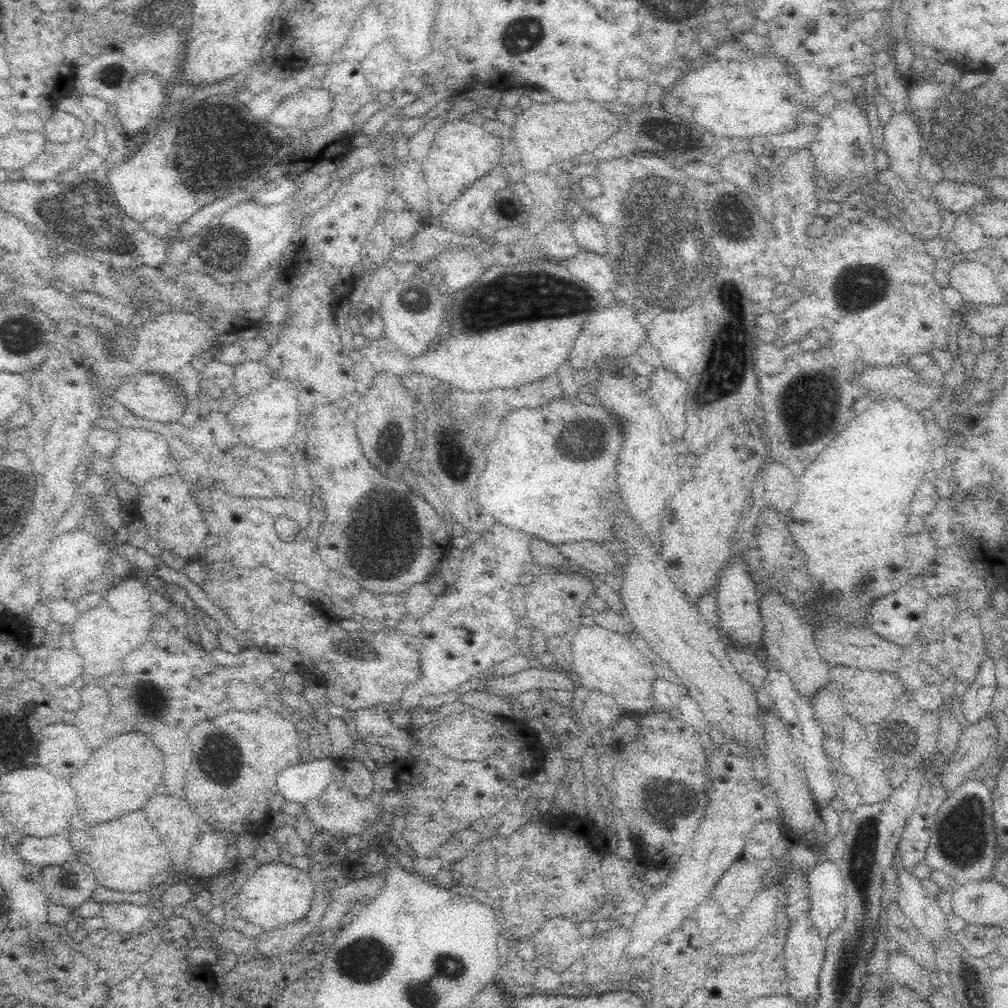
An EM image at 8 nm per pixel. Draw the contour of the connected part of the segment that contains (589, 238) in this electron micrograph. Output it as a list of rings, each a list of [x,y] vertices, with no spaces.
[[[584,210],[574,222],[571,221],[571,231],[581,248],[599,255],[606,255],[607,243],[604,229],[590,211]]]

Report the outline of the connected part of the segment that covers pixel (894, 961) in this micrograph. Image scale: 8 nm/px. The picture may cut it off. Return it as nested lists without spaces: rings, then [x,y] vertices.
[[[904,952],[889,954],[886,974],[902,987],[928,1001],[933,986],[928,978],[929,971],[920,966]]]

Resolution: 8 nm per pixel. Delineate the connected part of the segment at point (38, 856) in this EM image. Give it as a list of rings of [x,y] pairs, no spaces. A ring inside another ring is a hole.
[[[26,836],[16,846],[18,856],[24,858],[26,862],[44,868],[74,862],[74,849],[68,844],[67,839],[66,846],[59,842],[54,842],[54,844],[50,842],[50,846],[46,846],[44,840],[38,840],[38,842],[30,842],[30,840],[32,836]]]

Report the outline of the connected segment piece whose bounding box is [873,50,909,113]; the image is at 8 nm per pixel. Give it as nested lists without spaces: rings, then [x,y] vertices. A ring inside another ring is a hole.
[[[880,50],[875,54],[875,82],[880,89],[881,94],[888,100],[888,104],[892,106],[892,110],[896,113],[904,112],[908,104],[906,91],[906,80],[898,78],[898,73],[891,64],[891,52]]]

